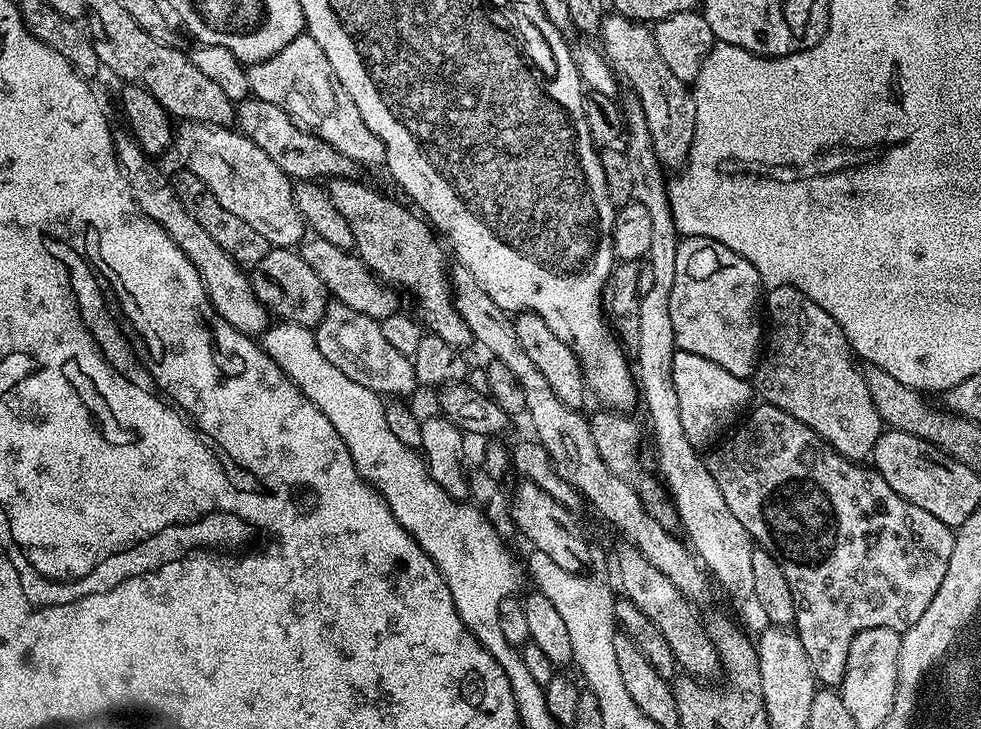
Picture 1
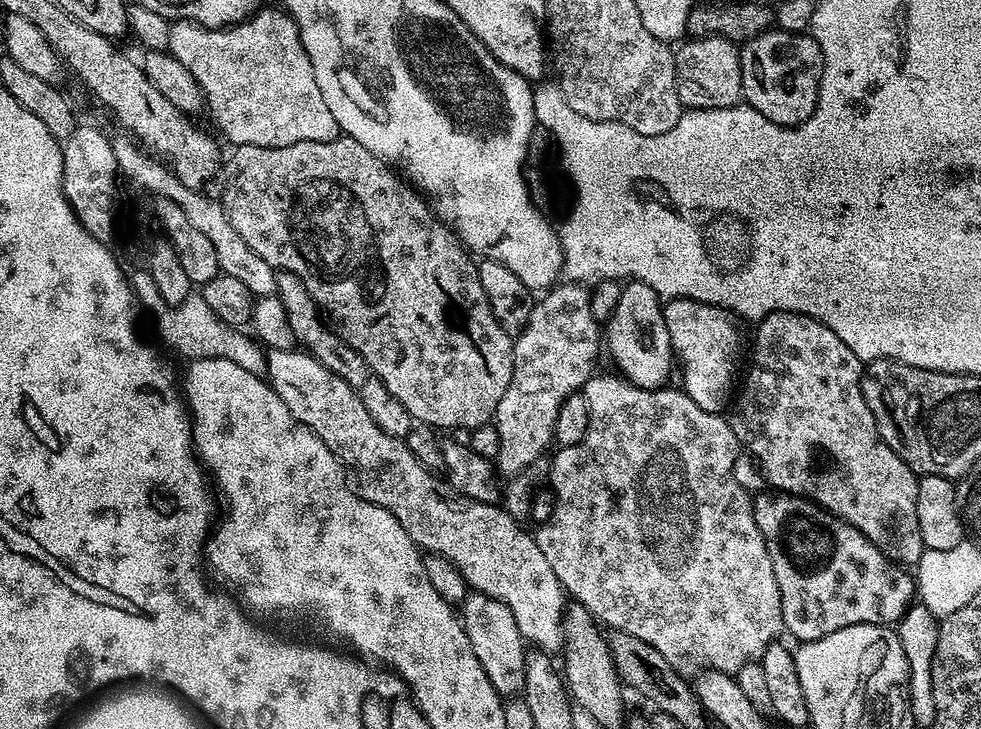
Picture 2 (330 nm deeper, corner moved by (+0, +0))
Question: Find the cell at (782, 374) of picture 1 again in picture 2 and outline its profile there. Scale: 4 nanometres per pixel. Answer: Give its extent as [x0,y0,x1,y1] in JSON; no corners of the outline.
[730,312,924,566]

